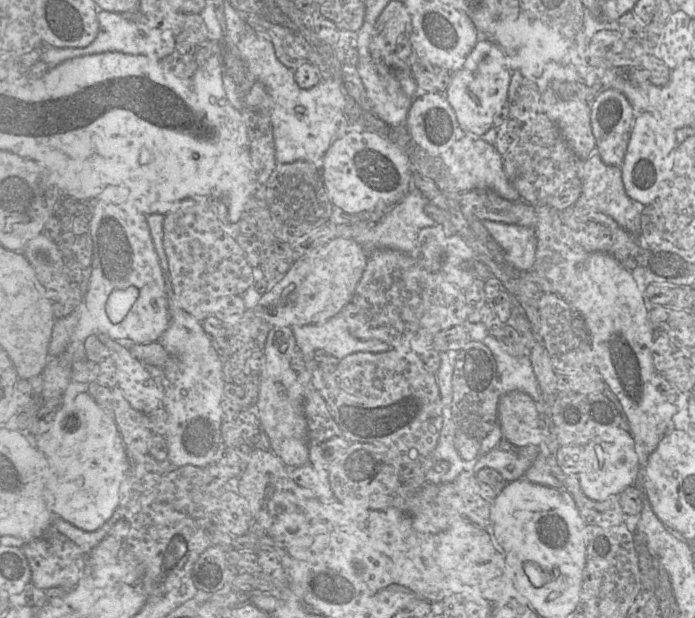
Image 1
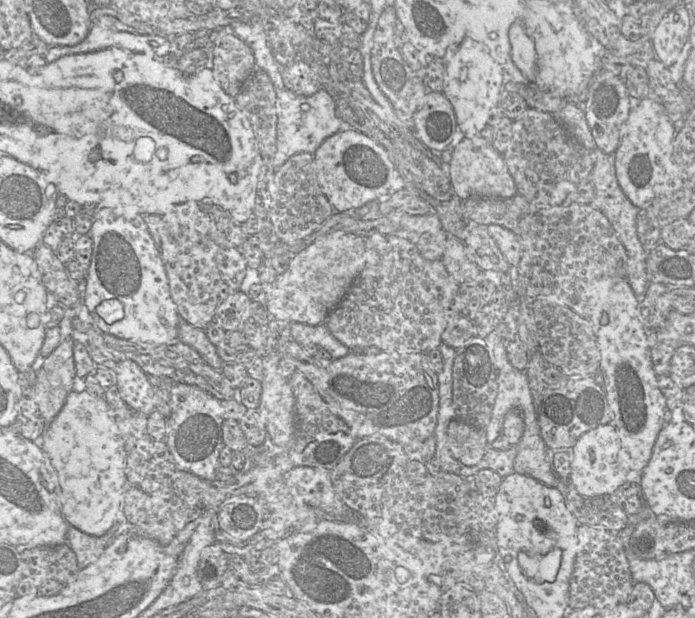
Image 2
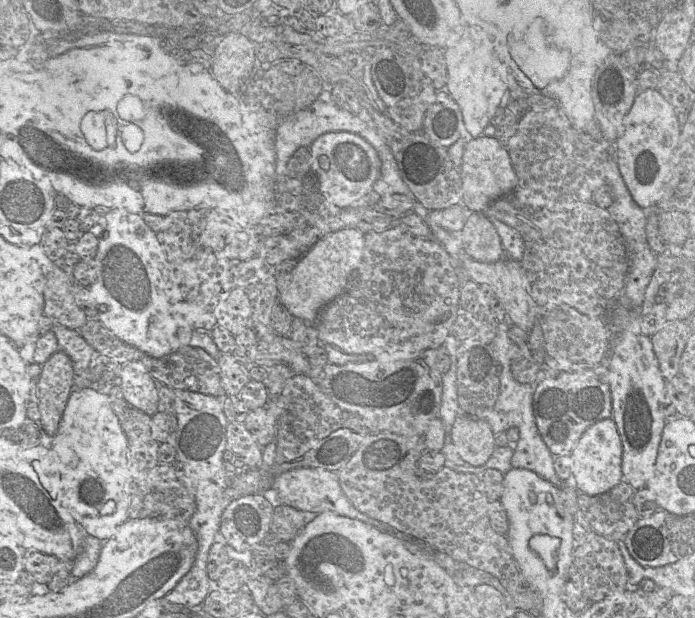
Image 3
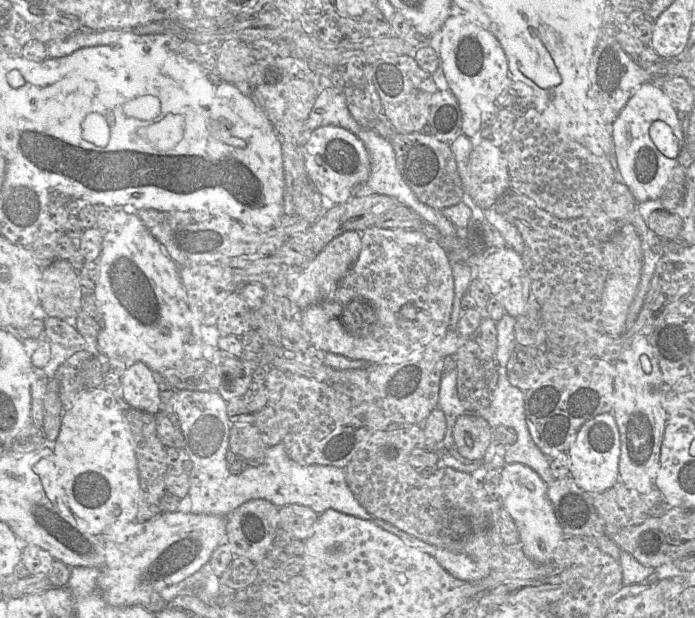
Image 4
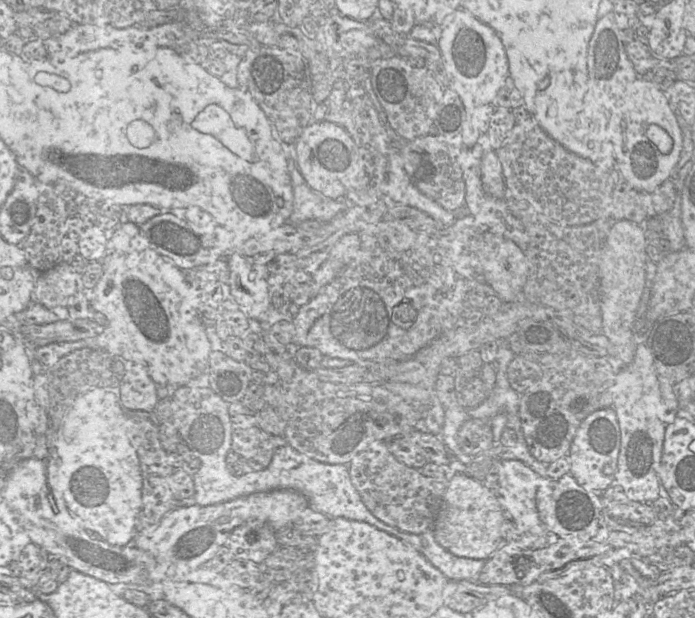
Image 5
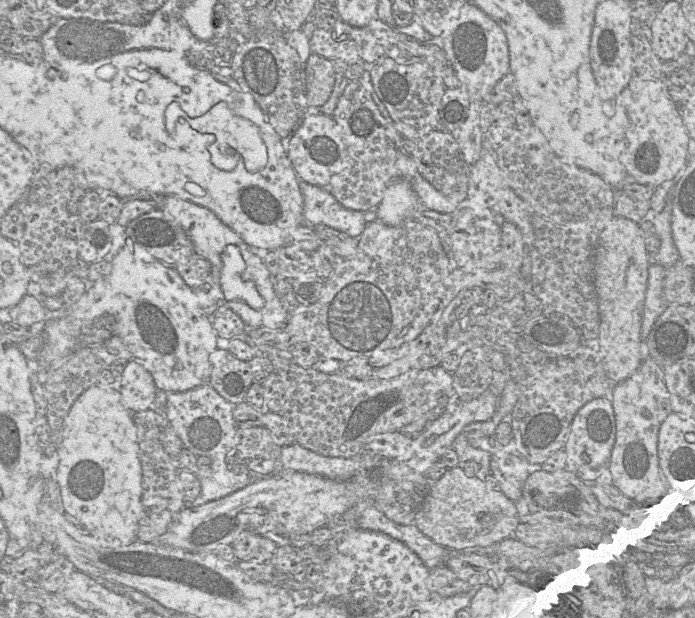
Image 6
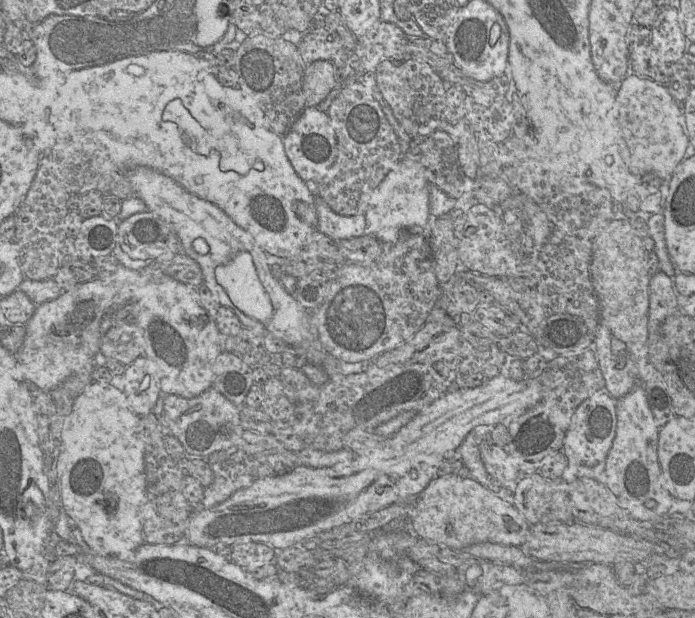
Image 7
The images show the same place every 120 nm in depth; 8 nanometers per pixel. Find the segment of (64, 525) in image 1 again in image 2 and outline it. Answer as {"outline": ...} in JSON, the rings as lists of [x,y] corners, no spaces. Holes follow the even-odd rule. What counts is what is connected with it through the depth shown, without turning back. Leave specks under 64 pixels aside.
{"outline":[[[119,510],[118,520],[103,536],[88,535],[69,526],[66,542],[76,555],[79,569],[84,569],[94,563],[118,536],[128,532],[122,522],[122,511]]]}

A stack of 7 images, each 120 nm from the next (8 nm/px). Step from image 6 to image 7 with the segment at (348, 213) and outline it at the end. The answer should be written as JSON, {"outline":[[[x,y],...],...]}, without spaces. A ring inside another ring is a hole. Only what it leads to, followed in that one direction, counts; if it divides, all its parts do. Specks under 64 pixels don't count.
{"outline":[[[315,194],[317,211],[317,229],[334,241],[360,237],[367,233],[367,222],[364,213],[340,215]]]}

